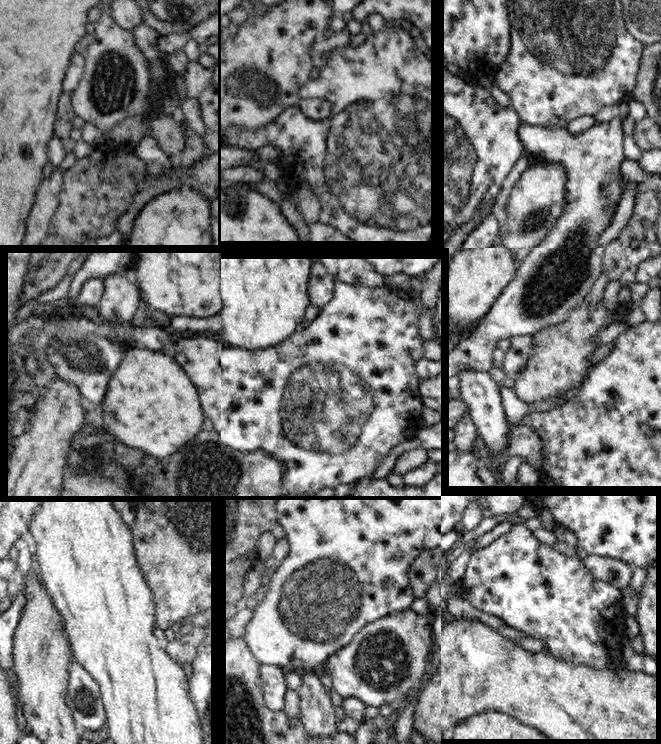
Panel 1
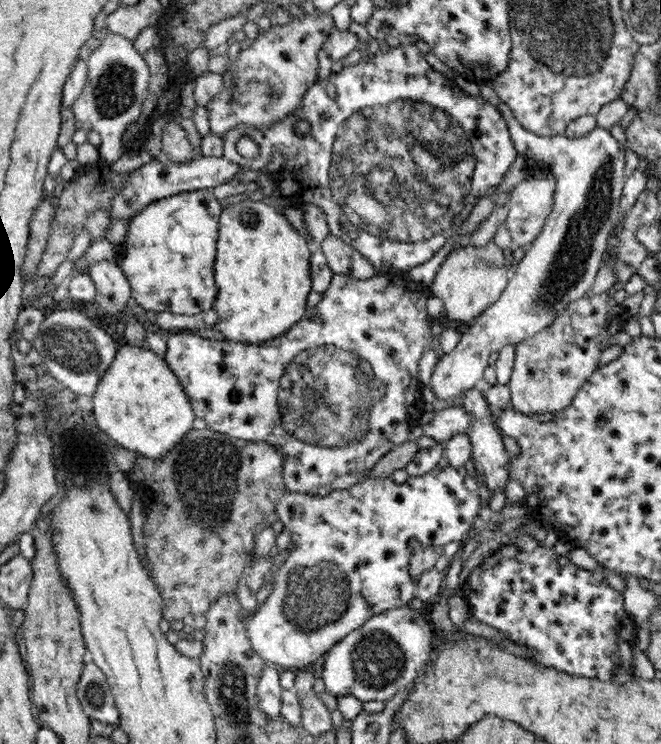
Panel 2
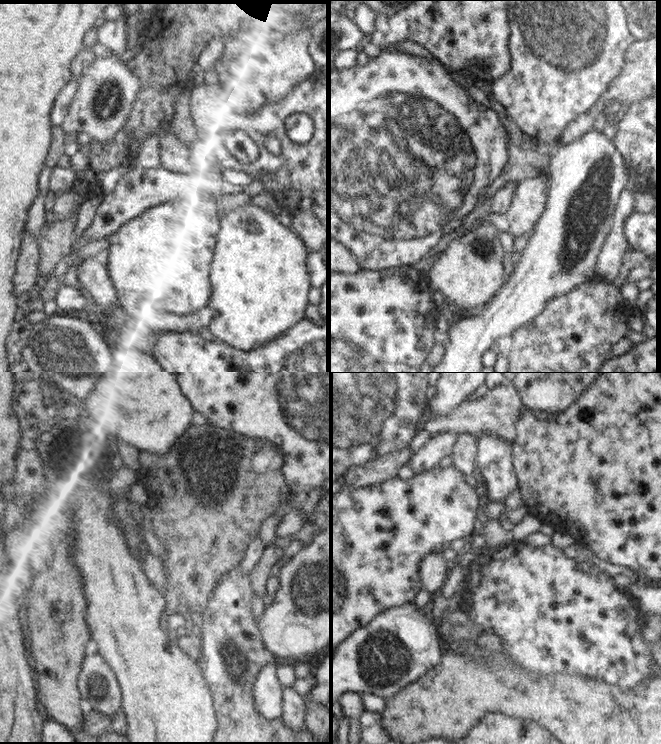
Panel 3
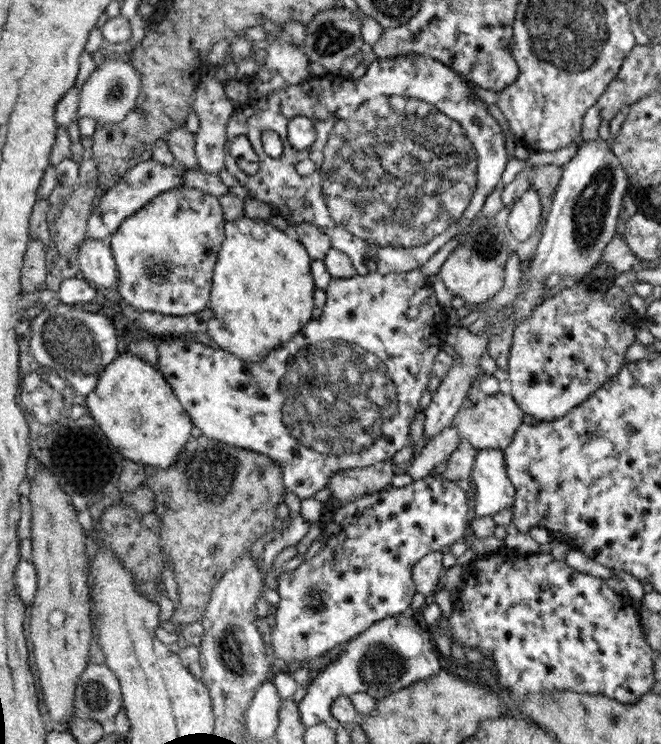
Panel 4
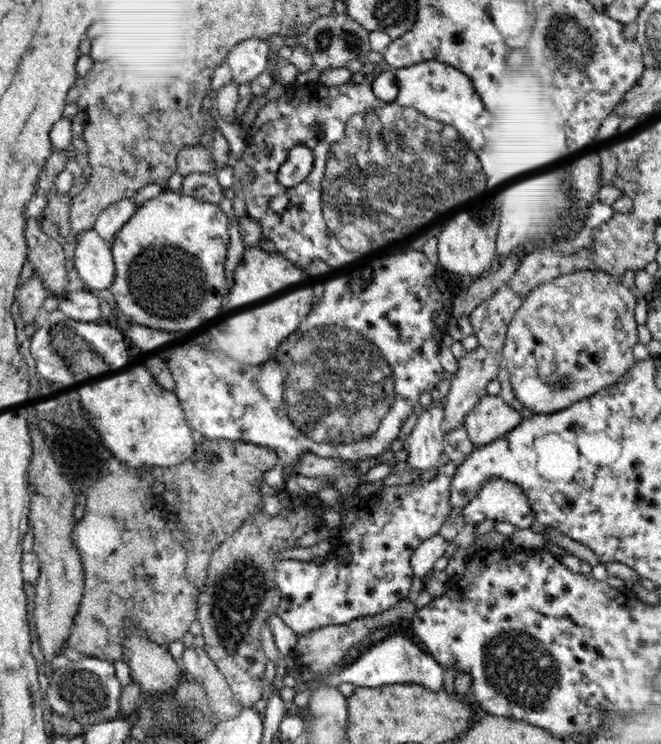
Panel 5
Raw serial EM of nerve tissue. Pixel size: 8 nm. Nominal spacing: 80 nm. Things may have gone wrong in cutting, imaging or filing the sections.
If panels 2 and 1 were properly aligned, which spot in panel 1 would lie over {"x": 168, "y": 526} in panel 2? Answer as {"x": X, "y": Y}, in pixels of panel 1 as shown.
{"x": 159, "y": 532}

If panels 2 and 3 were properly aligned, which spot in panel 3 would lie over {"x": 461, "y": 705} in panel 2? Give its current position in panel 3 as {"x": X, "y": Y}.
{"x": 466, "y": 700}

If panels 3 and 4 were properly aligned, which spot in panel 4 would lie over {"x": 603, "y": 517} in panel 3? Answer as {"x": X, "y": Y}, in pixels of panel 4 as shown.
{"x": 598, "y": 522}

